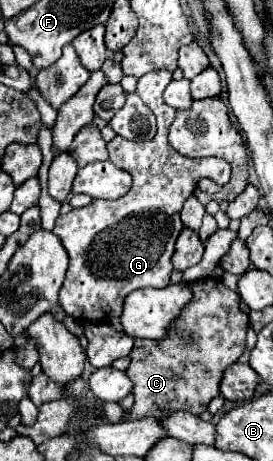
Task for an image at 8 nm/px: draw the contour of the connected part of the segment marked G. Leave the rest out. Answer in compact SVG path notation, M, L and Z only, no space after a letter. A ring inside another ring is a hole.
M155 70L139 78L137 82L137 94L143 98L143 102L153 110L157 116L157 134L151 142L129 142L121 136L115 136L113 142L107 144L109 150L109 160L118 168L129 172L132 176L131 192L115 202L109 200L93 200L89 206L83 208L73 208L69 214L59 216L55 222L53 232L59 236L63 248L69 254L69 270L61 288L61 306L63 310L77 318L77 320L111 320L121 316L123 312L123 302L129 292L137 288L165 288L169 284L169 274L173 270L171 256L173 256L173 246L175 240L183 228L183 222L179 218L179 212L183 208L183 202L193 194L197 188L197 182L201 178L209 178L217 184L227 184L231 178L231 166L221 160L221 158L187 158L181 156L171 148L167 142L167 132L169 126L175 118L175 110L165 104L163 100L163 90L171 82L171 72L165 70Z

